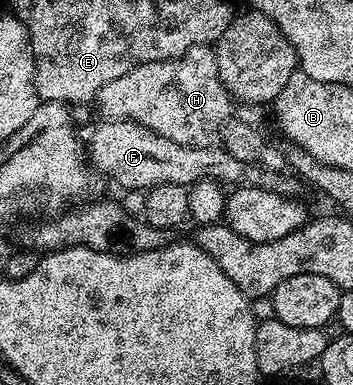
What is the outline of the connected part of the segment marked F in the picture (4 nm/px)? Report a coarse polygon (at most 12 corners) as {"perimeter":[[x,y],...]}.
{"perimeter":[[128,119],[85,135],[96,172],[131,191],[203,180],[298,196],[301,180],[186,147]]}

